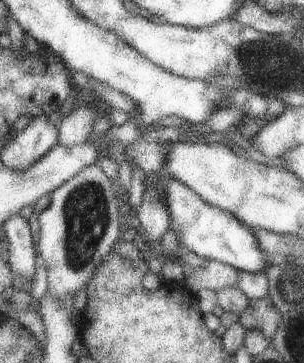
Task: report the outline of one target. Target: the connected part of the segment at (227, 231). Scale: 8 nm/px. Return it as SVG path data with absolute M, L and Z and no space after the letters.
M163 172L147 174L149 188L163 188L163 198L167 202L167 210L171 214L169 229L175 232L180 246L189 248L191 252L208 260L215 260L227 264L238 271L247 271L251 274L266 274L267 266L271 266L271 256L261 248L257 242L257 234L248 228L243 221L238 220L231 212L207 204L193 190Z

